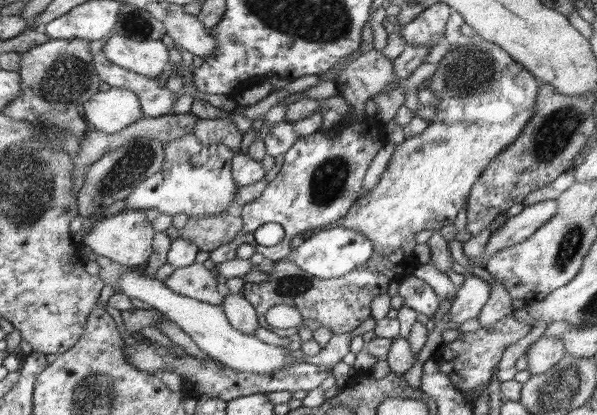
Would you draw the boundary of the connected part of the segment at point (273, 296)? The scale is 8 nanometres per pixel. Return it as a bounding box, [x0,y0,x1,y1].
[241,35,542,338]

